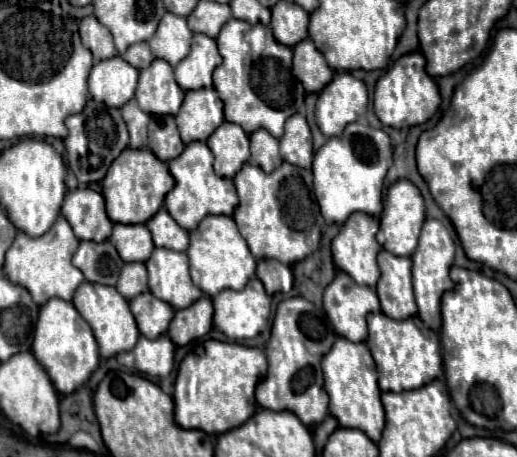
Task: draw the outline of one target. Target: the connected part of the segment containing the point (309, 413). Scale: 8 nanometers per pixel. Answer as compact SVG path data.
M291 297L281 301L273 319L271 339L265 347L269 359L269 375L257 385L257 403L271 411L291 411L307 427L321 423L327 417L329 403L329 397L323 389L321 357L329 351L335 339L337 335L331 329L325 311L319 311L303 297Z

